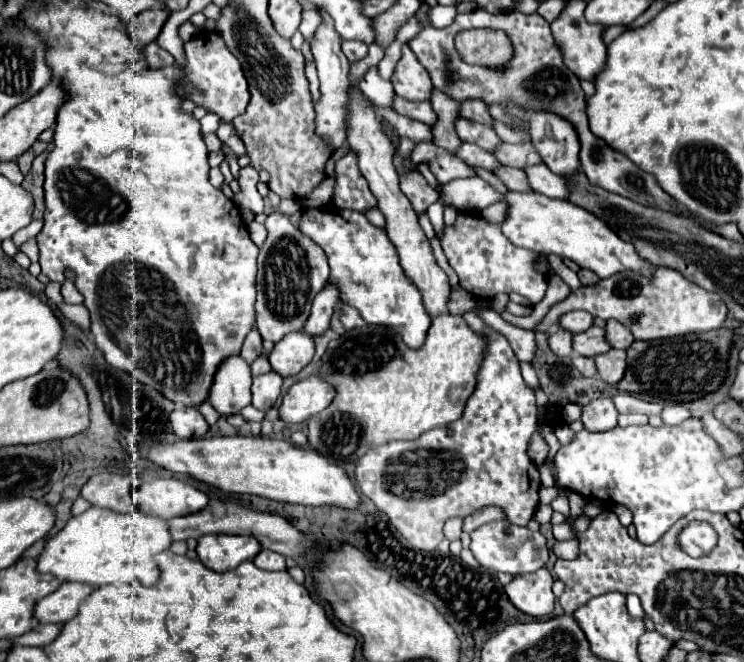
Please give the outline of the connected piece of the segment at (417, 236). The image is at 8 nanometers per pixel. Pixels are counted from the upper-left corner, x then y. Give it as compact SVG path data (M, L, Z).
M356 85L348 87L348 129L346 129L346 143L348 143L348 147L358 157L358 167L360 167L364 179L368 181L372 195L378 201L378 209L386 217L386 231L388 231L390 241L398 249L400 265L402 265L406 277L410 277L412 283L422 293L424 307L426 307L428 315L430 317L448 315L450 313L448 311L448 301L450 301L448 277L436 265L434 255L430 251L428 237L424 235L424 231L422 231L422 227L418 223L418 215L412 209L412 203L408 201L408 197L398 187L398 171L394 167L394 153L396 153L396 149L390 143L390 139L384 135L382 123L380 123L380 117L376 115L376 111L374 111L374 105L370 103L370 99Z

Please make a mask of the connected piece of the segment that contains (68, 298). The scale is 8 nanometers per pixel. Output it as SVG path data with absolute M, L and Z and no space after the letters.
M66 281L62 285L62 295L64 295L66 303L82 303L82 295L76 291L74 283L70 283L70 281Z

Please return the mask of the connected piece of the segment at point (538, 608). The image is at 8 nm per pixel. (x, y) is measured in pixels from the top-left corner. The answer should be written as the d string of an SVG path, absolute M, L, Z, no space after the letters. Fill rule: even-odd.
M540 569L528 575L516 575L504 587L512 605L530 615L530 617L546 617L554 611L554 593L552 593L552 577L548 569Z

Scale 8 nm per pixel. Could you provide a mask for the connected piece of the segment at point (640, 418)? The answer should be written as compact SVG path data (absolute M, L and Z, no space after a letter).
M620 415L618 425L628 427L628 425L646 425L648 417L646 415Z

